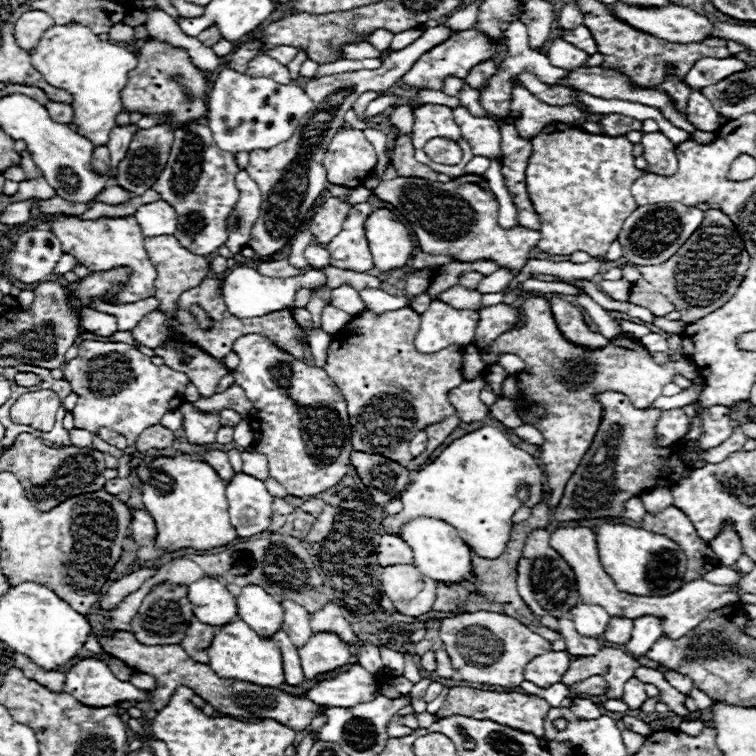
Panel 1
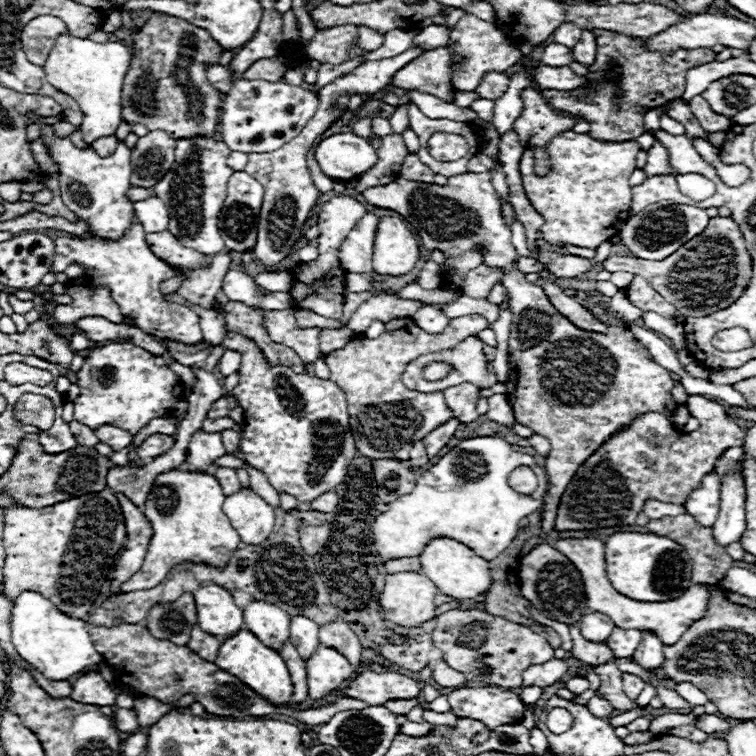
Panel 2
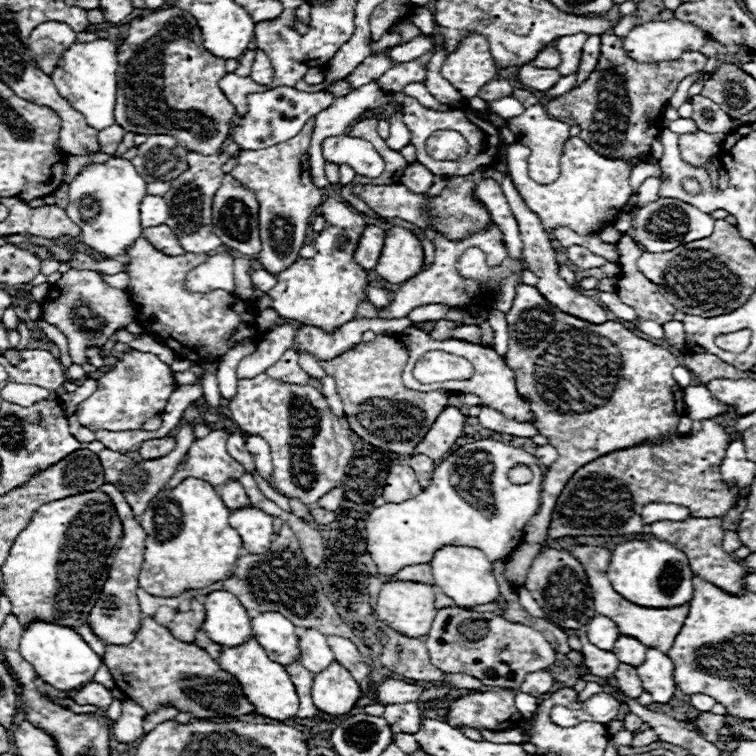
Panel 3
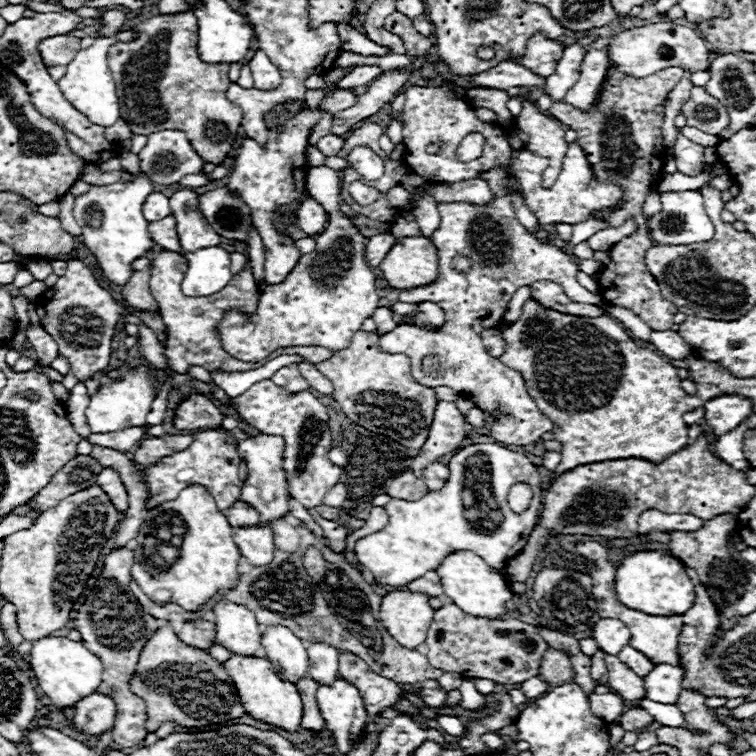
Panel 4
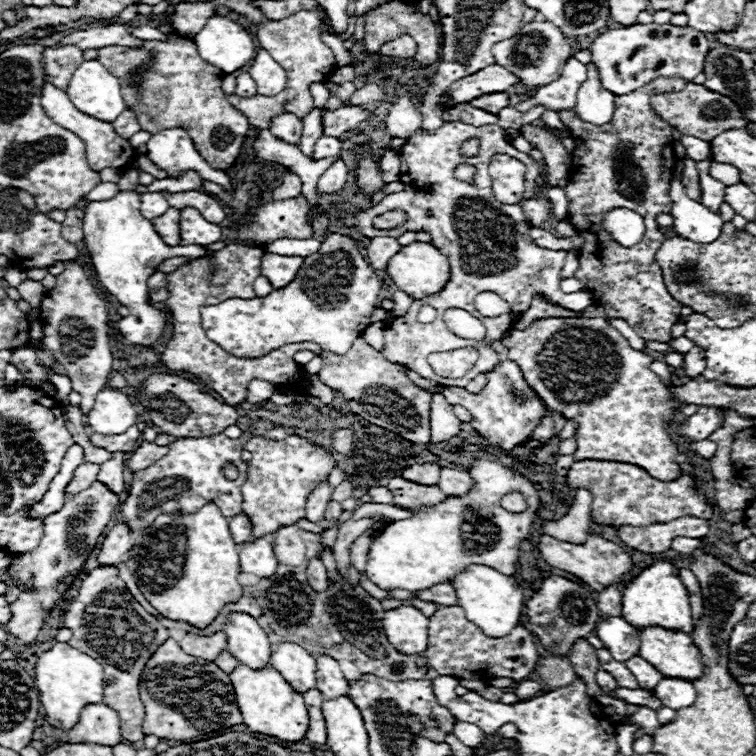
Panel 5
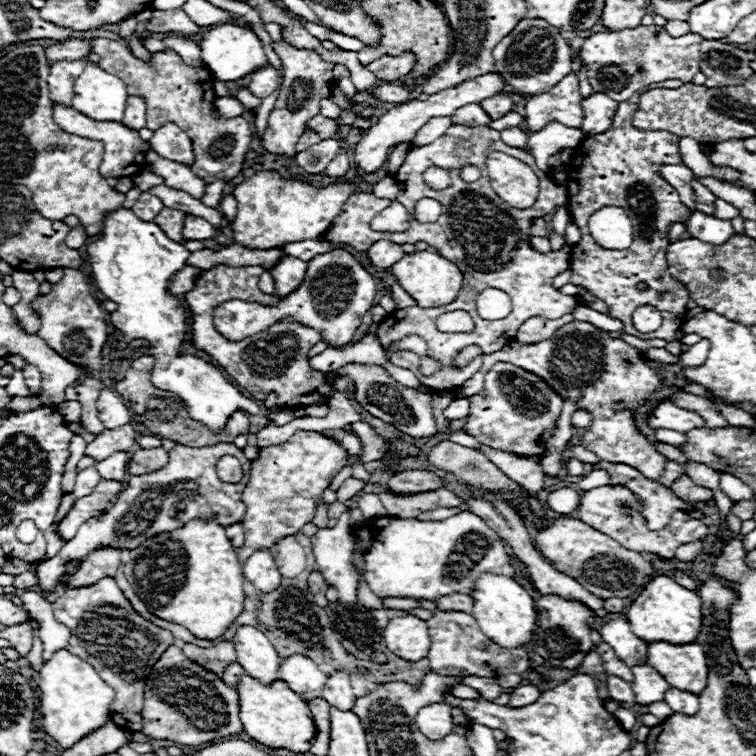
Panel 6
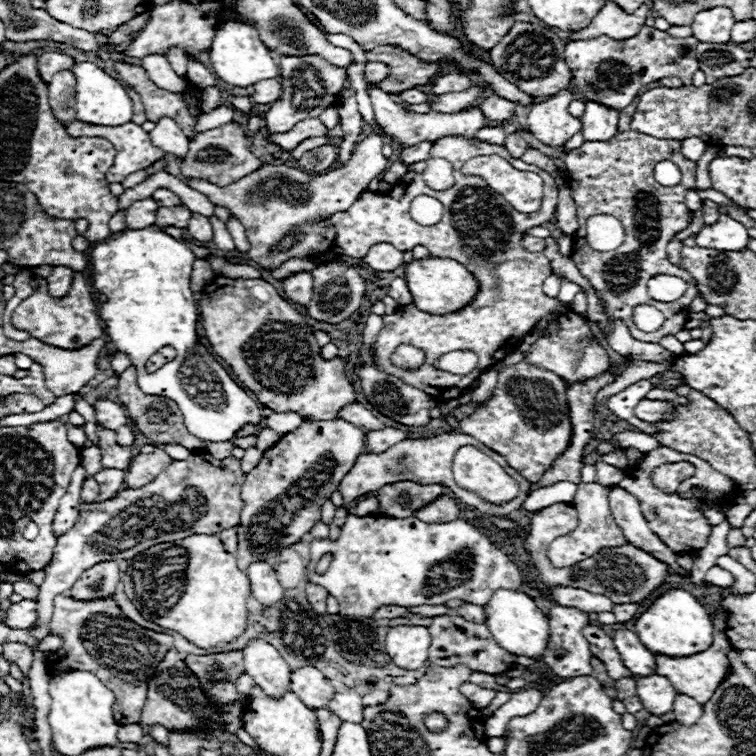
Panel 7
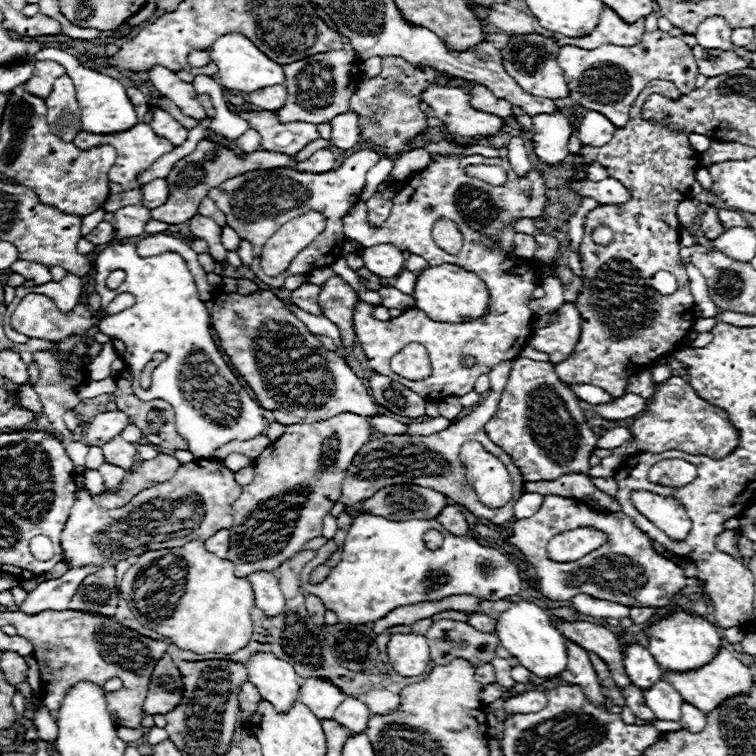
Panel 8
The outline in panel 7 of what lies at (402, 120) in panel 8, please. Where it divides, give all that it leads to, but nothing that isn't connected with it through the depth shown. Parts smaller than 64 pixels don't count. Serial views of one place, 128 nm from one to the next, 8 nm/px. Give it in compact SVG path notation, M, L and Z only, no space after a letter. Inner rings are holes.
M394 44L380 46L380 48L366 52L366 60L384 62L392 68L392 74L388 74L388 78L378 84L388 94L396 94L396 92L404 92L414 86L428 84L440 68L440 64L422 62L414 54L402 50Z

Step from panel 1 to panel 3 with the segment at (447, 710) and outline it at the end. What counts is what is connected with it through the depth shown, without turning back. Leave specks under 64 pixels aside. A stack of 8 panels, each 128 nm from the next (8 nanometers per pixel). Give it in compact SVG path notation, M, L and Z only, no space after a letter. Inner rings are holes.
M504 688L452 698L448 702L448 708L448 724L454 728L466 724L470 728L506 730L510 724L520 720L520 714L514 706L514 690Z

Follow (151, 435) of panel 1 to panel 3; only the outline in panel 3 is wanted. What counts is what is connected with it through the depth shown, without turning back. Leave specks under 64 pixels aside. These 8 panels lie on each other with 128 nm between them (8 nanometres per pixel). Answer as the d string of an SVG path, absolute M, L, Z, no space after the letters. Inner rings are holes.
M166 436L166 438L156 438L156 440L146 440L142 446L140 446L140 456L144 460L154 460L154 458L160 458L168 452L172 452L176 446L174 438Z

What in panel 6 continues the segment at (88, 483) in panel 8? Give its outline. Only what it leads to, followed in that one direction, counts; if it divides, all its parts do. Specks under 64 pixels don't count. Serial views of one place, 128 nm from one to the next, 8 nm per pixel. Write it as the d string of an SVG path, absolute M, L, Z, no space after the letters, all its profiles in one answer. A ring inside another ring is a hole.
M128 424L124 428L104 430L102 434L94 436L94 440L88 442L88 446L86 446L86 454L96 456L96 462L100 462L100 460L108 458L112 452L134 450L134 448L136 448L136 432Z

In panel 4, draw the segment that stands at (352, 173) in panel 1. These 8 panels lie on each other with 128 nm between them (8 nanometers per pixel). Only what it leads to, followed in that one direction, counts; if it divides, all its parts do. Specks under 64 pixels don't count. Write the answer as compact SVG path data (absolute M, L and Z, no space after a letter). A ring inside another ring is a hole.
M326 134L324 138L318 140L316 148L324 154L324 156L336 156L342 148L344 148L344 138L336 136L336 134ZM356 146L348 154L348 162L366 180L378 180L384 174L384 160L366 146Z

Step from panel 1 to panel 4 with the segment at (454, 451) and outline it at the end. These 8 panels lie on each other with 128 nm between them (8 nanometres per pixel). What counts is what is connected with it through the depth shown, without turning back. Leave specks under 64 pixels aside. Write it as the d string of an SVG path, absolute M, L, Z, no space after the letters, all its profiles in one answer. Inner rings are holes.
M486 442L486 444L472 444L458 454L452 456L448 462L450 478L444 484L444 488L436 492L428 492L422 500L390 500L384 510L388 514L388 522L382 530L378 530L378 536L372 536L376 546L372 548L372 564L370 572L378 578L382 584L390 584L394 588L402 588L408 582L416 580L416 576L422 576L428 570L436 570L436 566L442 562L448 552L458 550L472 550L484 558L484 562L496 570L502 570L512 556L522 552L522 548L528 544L528 538L538 522L540 510L542 510L542 486L540 486L540 474L536 466L526 458L522 452L508 450L502 444ZM524 482L532 488L532 502L524 512L512 512L508 506L508 492L514 484Z

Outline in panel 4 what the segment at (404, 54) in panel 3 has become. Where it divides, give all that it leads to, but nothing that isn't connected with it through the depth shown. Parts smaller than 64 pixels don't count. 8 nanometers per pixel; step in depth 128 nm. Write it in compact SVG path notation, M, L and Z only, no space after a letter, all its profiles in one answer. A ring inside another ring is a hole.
M338 24L338 32L340 32L340 42L342 42L344 50L350 50L350 52L360 54L360 56L384 56L384 54L392 54L390 48L374 44L372 40L364 38L354 28L350 28L348 24Z

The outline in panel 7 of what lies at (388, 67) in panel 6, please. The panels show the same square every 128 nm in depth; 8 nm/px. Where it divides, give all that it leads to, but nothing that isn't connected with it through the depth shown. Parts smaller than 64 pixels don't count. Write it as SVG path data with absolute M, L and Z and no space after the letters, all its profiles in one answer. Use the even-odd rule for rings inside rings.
M368 62L366 68L364 68L364 72L366 72L366 78L370 82L382 82L388 76L390 68L386 64L382 64L382 62Z

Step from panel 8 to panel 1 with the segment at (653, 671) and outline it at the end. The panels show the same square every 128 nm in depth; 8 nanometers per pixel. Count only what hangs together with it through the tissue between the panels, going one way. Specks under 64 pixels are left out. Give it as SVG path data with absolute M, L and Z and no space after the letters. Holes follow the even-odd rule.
M578 602L570 612L568 612L570 620L574 622L576 630L588 638L596 638L604 632L604 628L608 626L608 612L600 606L594 606L594 604L584 604L584 602Z

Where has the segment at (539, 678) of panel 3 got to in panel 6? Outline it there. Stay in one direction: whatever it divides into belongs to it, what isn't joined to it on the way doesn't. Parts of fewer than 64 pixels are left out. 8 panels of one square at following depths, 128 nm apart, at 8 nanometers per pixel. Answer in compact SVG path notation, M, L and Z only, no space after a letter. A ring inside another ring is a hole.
M526 684L526 686L514 688L514 692L510 696L512 696L510 706L524 706L524 704L532 704L534 700L538 700L540 690L536 686L532 686L532 684Z

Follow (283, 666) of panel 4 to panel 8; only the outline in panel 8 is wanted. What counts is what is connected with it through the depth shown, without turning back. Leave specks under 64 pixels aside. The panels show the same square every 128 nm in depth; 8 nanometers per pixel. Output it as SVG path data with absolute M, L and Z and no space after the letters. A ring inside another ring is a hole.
M306 678L304 684L300 684L298 690L298 700L306 704L316 716L322 718L332 718L332 712L336 710L336 704L344 700L344 694L340 688L330 684L324 678Z

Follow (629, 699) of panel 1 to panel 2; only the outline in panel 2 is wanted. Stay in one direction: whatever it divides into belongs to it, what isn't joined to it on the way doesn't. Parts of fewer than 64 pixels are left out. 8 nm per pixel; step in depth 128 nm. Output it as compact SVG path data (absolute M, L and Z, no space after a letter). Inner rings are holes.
M624 674L622 684L624 684L624 692L626 692L634 702L636 702L636 698L640 696L642 688L646 686L646 682L644 682L644 680L640 680L640 678L638 678L638 676L634 676L634 674Z

